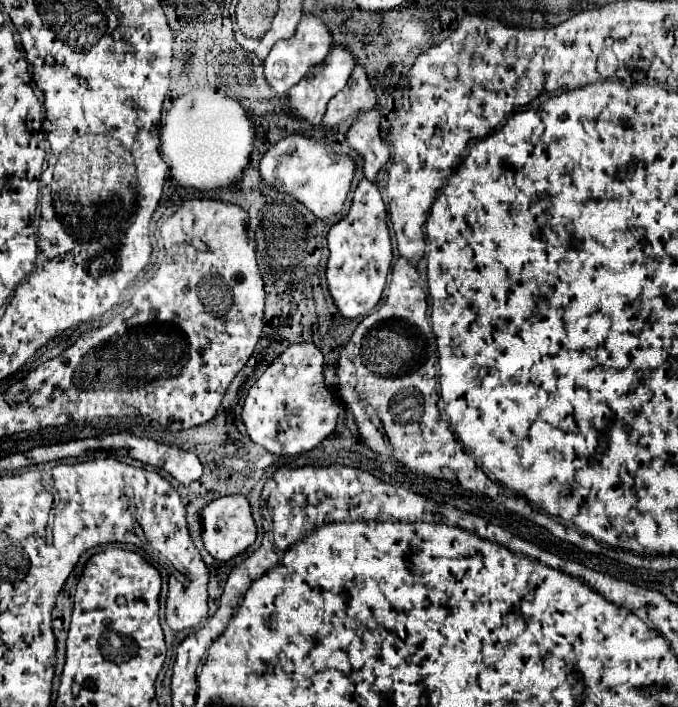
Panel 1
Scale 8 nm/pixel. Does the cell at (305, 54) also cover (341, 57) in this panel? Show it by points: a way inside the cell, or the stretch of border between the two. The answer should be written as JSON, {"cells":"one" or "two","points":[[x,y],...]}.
{"cells":"two","points":[[288,94],[290,89],[306,76],[310,67],[321,63],[326,58],[333,44]]}

